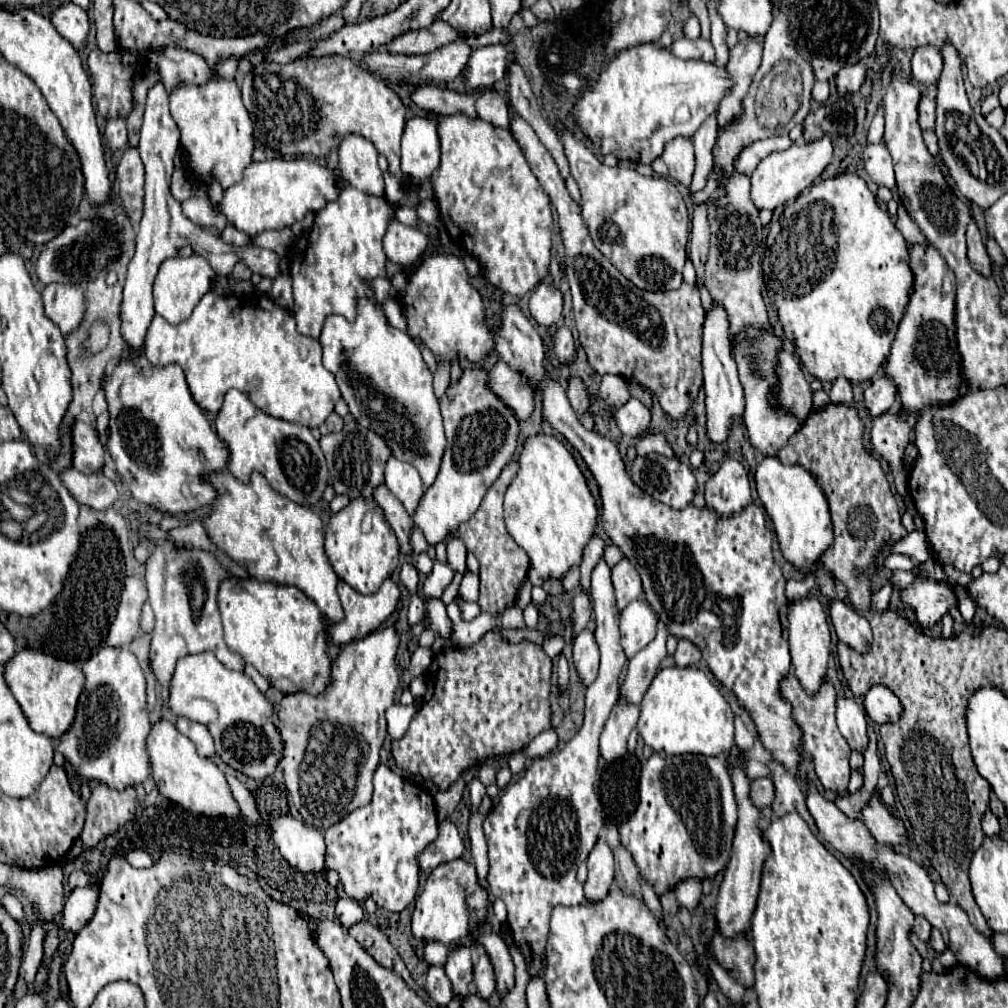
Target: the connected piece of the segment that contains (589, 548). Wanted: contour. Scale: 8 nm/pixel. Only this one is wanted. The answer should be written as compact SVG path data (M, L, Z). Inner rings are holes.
M593 536L589 540L589 544L583 548L583 560L581 560L581 588L583 592L589 594L589 580L591 580L591 570L595 566L595 562L603 556L603 546L605 542L597 536Z

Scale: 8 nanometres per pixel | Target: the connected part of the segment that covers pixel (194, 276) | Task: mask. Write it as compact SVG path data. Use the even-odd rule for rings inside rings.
M193 254L189 258L173 256L173 258L165 260L157 272L155 286L153 286L155 312L159 316L163 316L169 324L179 324L181 320L191 316L191 312L197 306L197 302L201 300L201 296L205 296L205 292L209 292L213 288L215 278L217 278L217 274L213 272L211 264L199 254Z

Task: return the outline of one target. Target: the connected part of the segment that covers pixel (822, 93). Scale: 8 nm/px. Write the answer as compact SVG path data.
M825 80L825 82L815 82L813 86L813 98L817 102L825 102L829 98L829 90L831 90L831 84Z

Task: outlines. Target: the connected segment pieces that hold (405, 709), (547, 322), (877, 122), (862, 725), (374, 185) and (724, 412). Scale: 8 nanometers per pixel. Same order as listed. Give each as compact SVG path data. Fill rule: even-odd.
M393 704L387 710L387 732L391 738L401 738L403 732L409 728L411 718L415 716L417 708L415 706L403 706L403 704Z
M541 282L529 300L529 312L539 326L553 326L561 318L563 310L563 294L551 284Z
M877 104L877 112L873 116L873 122L871 122L871 128L869 128L869 136L867 140L869 142L879 142L881 136L883 136L883 104Z
M837 698L837 726L853 750L865 752L867 748L867 716L863 706L853 700Z
M347 134L339 146L339 168L343 178L361 192L381 196L383 194L383 172L377 164L375 146L357 134Z
M713 302L711 310L705 314L703 322L703 376L705 376L705 404L707 404L707 436L713 442L725 442L729 428L735 416L741 416L745 400L743 388L737 378L737 366L731 358L731 340L729 340L729 320L725 308Z

